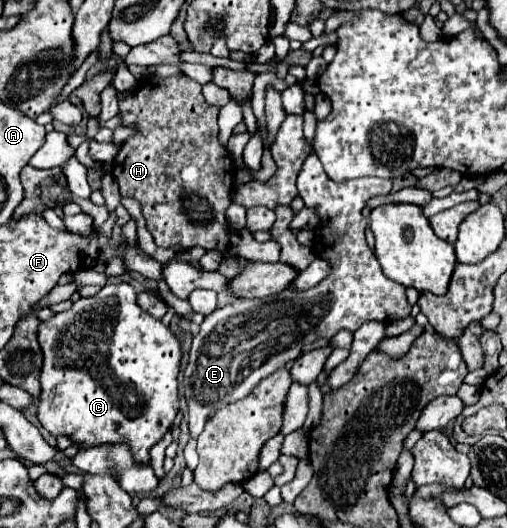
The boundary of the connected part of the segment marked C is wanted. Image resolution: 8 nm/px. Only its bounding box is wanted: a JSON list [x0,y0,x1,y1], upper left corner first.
[39,282,181,462]

